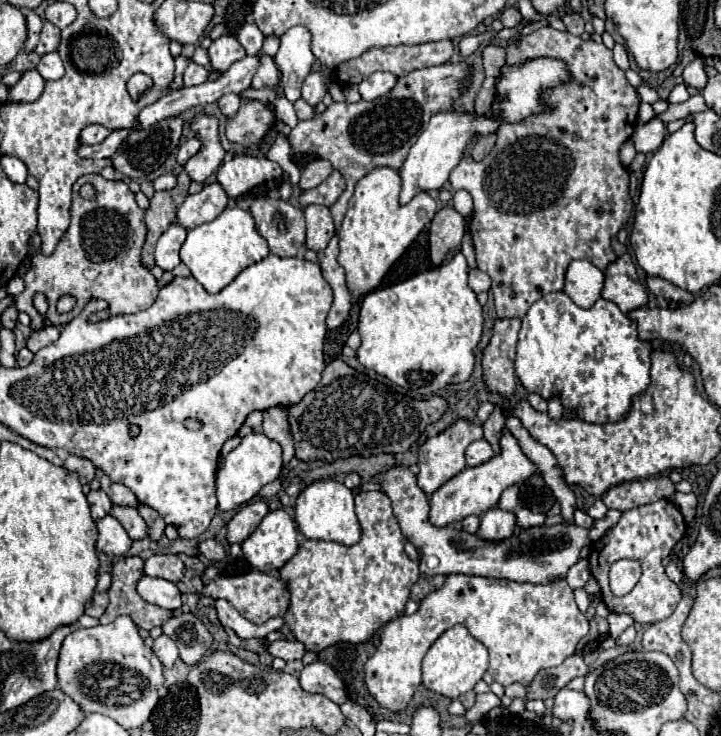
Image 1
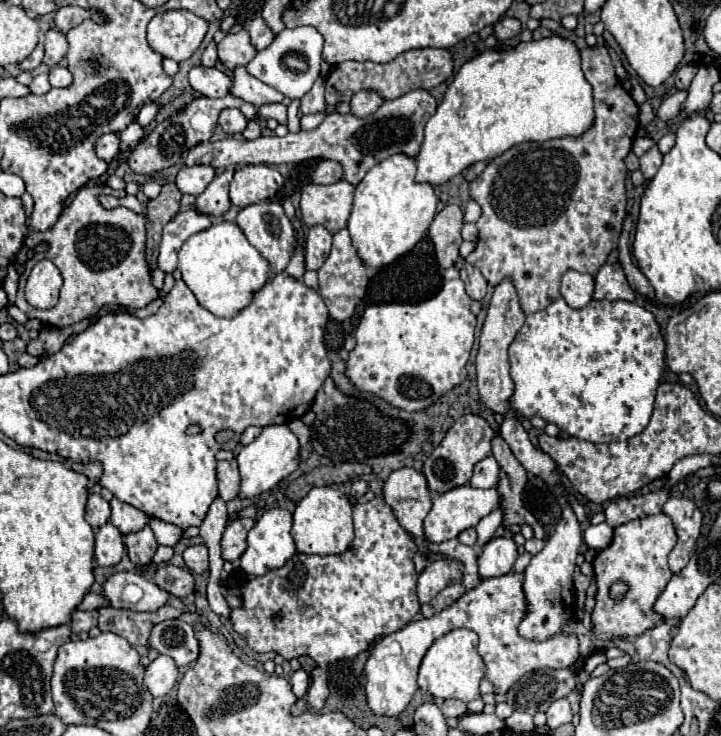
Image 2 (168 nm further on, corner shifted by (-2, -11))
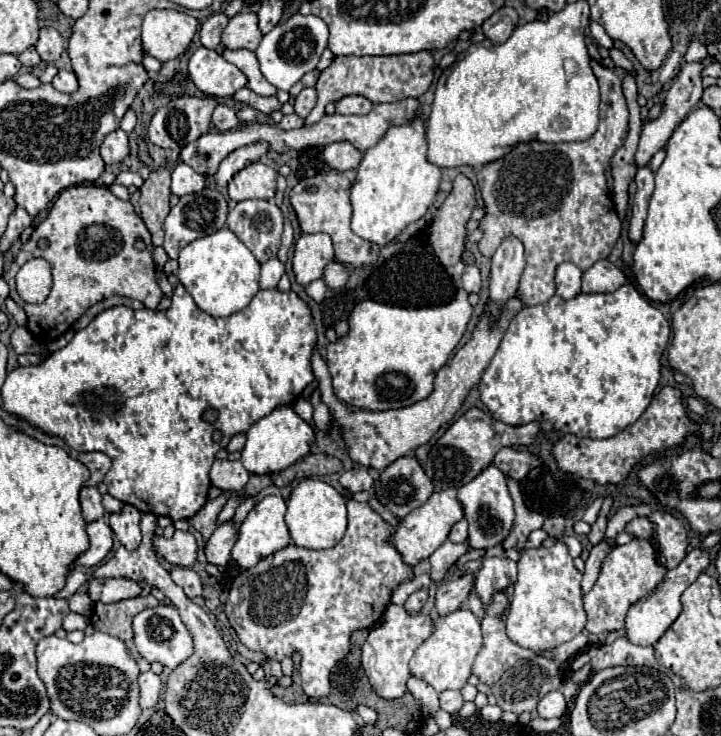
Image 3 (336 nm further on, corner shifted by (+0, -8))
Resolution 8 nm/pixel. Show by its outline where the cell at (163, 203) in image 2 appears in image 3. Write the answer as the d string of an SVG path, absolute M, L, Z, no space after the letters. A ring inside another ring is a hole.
M158 168L140 188L140 216L152 234L152 244L164 242L164 216L170 212L170 170Z

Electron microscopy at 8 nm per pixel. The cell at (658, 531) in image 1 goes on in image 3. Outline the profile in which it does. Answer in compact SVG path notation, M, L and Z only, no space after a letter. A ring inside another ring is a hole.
M646 516L634 518L630 524L626 524L626 532L632 534L634 538L628 544L616 546L606 554L594 588L584 596L584 610L588 616L586 630L592 634L604 634L624 628L624 618L628 608L646 594L650 594L668 572L666 566L658 562L658 548L652 540L656 532L656 524L650 518Z

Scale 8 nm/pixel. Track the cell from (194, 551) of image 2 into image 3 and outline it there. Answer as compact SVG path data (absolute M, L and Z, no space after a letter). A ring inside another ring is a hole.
M176 530L176 534L170 540L166 540L162 536L160 538L154 536L154 550L156 550L156 554L164 556L168 562L190 568L196 562L198 544L190 532Z

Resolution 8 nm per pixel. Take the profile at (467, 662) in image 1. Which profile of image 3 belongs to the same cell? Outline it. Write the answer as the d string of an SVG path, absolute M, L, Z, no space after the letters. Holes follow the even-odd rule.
M460 608L444 618L436 618L434 626L434 634L428 640L424 640L414 652L410 660L410 672L412 676L428 682L436 692L460 690L472 674L472 662L482 644L480 620L470 610Z

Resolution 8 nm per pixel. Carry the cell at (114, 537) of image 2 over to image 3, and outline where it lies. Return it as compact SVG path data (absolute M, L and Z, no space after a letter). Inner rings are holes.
M96 520L96 522L88 524L86 532L90 536L90 548L82 556L76 558L74 566L78 566L78 564L98 566L112 550L112 528L104 520Z

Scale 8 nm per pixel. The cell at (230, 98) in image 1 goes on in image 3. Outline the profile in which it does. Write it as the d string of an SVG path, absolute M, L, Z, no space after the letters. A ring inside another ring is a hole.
M218 104L212 114L212 124L218 130L232 130L232 128L240 126L240 120L238 120L238 114L234 108L230 108L226 104Z

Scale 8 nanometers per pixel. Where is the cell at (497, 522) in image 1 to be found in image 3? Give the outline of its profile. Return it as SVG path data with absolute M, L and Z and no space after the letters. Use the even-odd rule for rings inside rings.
M494 556L494 558L484 558L482 568L476 574L474 588L480 594L480 600L488 604L492 592L500 588L508 588L516 580L516 562L510 558Z

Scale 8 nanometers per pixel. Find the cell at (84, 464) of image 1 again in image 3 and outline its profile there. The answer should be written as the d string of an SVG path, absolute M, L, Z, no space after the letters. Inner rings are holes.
M82 452L82 454L78 456L78 460L90 470L88 486L96 486L98 482L102 482L104 474L108 472L108 468L110 468L110 464L112 464L112 462L108 460L108 456L102 454L102 452Z

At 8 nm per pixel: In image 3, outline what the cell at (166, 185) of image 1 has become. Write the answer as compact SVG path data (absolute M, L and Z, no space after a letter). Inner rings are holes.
M120 172L118 178L116 178L116 182L118 184L124 184L124 186L136 186L136 188L140 188L144 184L142 176L140 174L134 174L134 172Z

